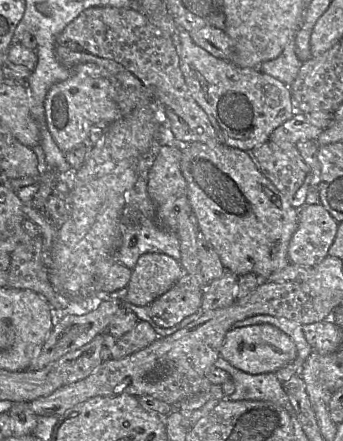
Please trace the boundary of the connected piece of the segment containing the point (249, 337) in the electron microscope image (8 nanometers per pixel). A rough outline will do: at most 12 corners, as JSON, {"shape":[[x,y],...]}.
{"shape":[[270,324],[231,328],[220,356],[257,375],[297,357],[292,339]]}

